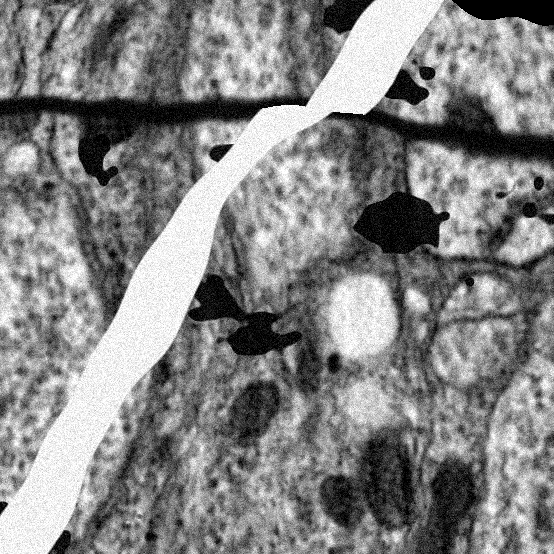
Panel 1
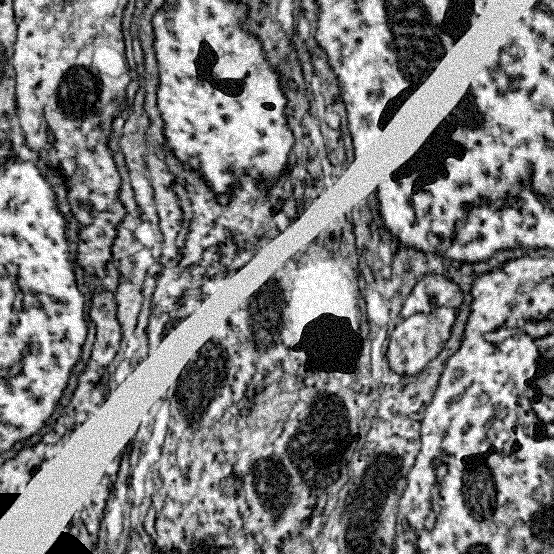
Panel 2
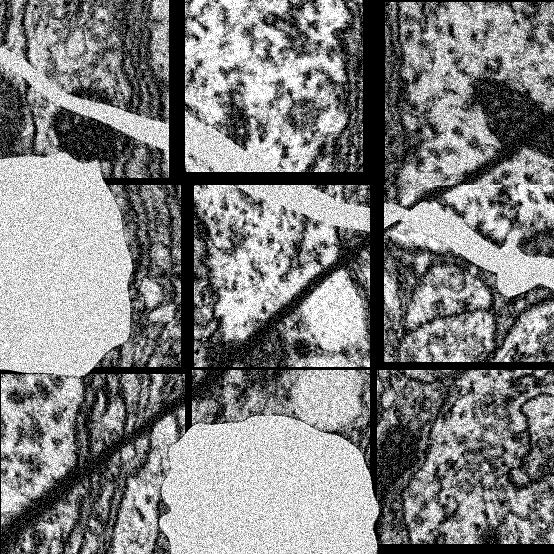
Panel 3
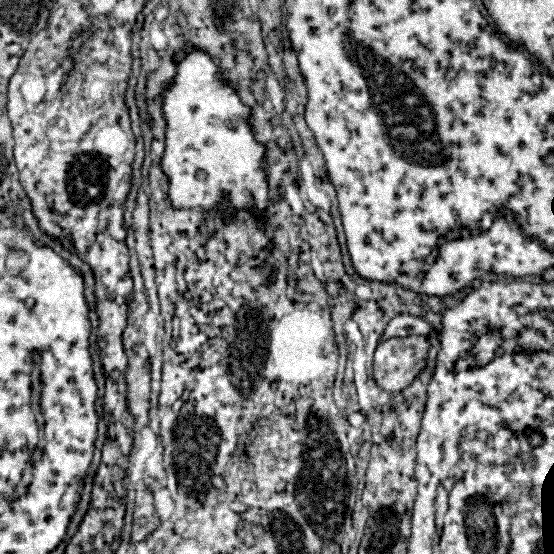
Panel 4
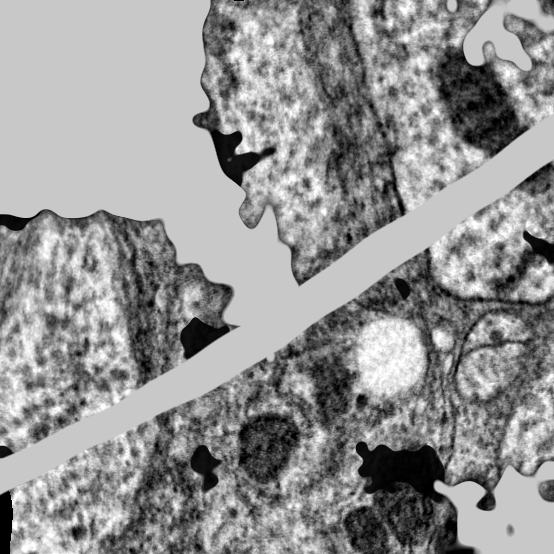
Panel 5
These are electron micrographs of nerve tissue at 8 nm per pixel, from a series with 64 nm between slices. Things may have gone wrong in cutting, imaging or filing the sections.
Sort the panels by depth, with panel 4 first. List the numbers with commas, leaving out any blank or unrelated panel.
4, 2, 5, 1, 3

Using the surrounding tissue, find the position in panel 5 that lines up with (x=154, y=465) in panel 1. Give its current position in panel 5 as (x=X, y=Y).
(x=168, y=488)

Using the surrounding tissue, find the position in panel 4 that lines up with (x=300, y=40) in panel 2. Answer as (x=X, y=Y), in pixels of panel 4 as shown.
(x=293, y=117)

